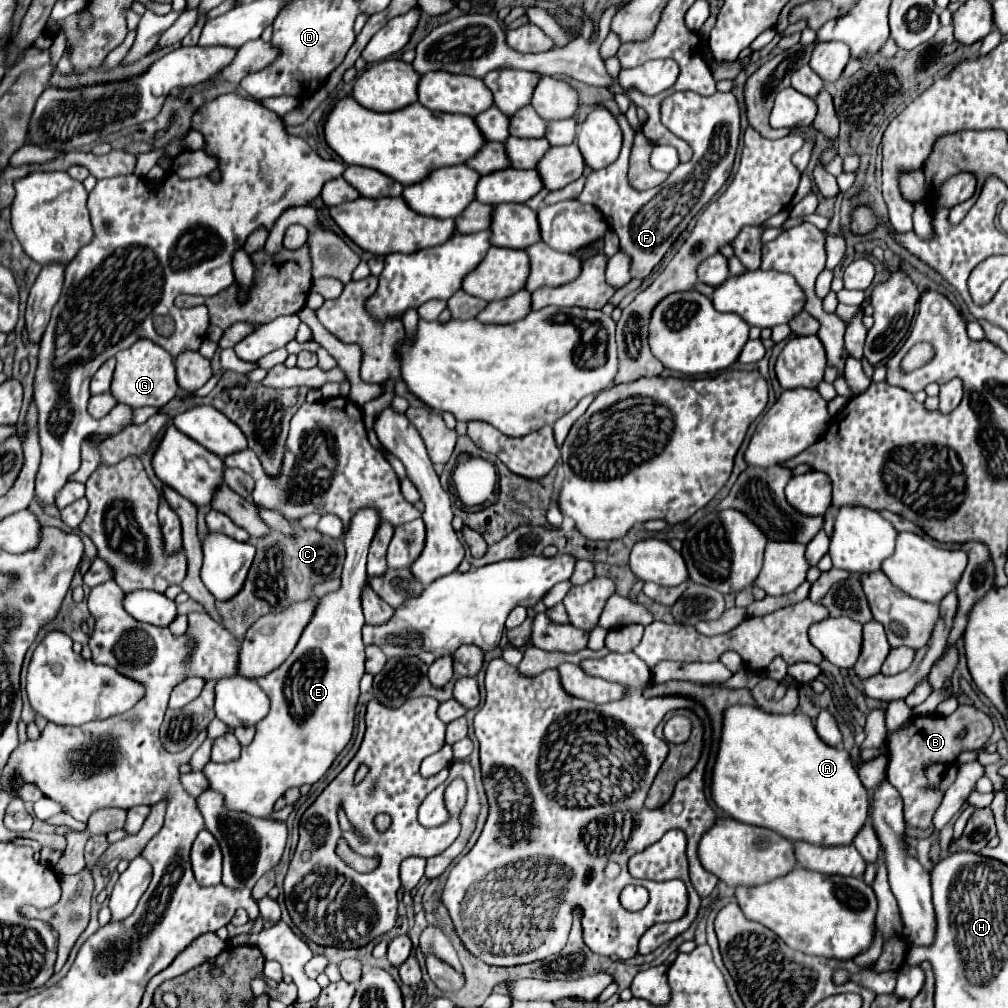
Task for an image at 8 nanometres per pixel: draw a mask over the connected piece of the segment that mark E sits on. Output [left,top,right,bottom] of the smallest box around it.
[202,510,378,816]

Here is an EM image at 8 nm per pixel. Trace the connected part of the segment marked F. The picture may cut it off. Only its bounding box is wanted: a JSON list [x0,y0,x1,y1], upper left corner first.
[578,92,740,280]

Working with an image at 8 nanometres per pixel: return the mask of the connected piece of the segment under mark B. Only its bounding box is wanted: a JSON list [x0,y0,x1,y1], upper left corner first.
[886,704,992,830]

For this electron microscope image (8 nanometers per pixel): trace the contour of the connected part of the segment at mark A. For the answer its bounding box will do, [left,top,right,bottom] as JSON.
[712,706,868,846]

